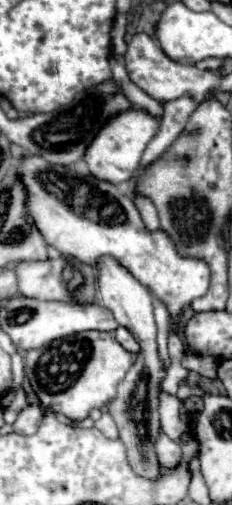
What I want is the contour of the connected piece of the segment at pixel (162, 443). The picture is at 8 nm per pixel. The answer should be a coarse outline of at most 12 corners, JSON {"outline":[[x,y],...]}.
{"outline":[[164,431],[154,441],[160,463],[180,461],[178,443]]}

